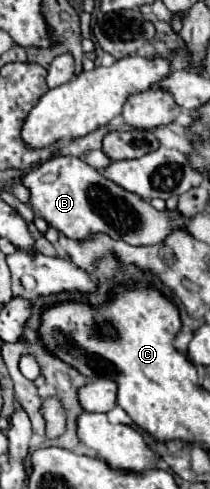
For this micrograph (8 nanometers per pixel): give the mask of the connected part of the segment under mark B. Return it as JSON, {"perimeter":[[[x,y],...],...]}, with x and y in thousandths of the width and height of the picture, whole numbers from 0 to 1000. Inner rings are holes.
{"perimeter":[[[252,319],[90,364],[138,389],[138,421],[233,462],[338,491],[424,491],[443,479],[510,479],[624,503],[729,503],[786,495],[833,470],[881,470],[900,446],[852,429],[738,429],[700,409],[605,393],[500,364],[367,319]]]}

